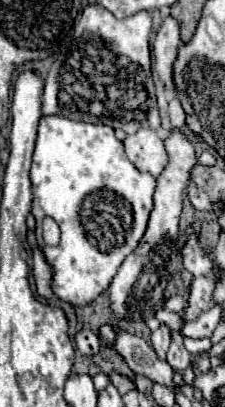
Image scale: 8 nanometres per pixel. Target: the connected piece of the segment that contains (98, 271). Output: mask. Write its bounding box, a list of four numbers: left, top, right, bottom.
[30,115,156,307]

